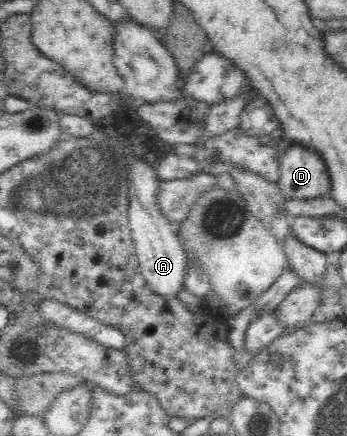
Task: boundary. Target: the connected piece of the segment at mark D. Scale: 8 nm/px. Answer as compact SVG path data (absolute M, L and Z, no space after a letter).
M285 143L279 167L278 186L286 201L294 206L302 199L329 196L331 193L331 179L320 155L312 149L305 149L300 143Z

